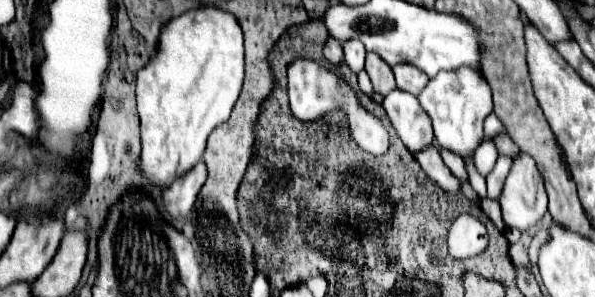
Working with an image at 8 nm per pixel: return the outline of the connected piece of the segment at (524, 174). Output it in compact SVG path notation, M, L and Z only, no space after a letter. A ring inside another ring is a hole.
M521 153L511 167L511 173L505 181L505 187L499 197L501 211L503 211L503 221L507 229L519 229L519 231L529 231L545 213L547 213L547 193L543 187L543 179L537 171L537 165L527 153Z

